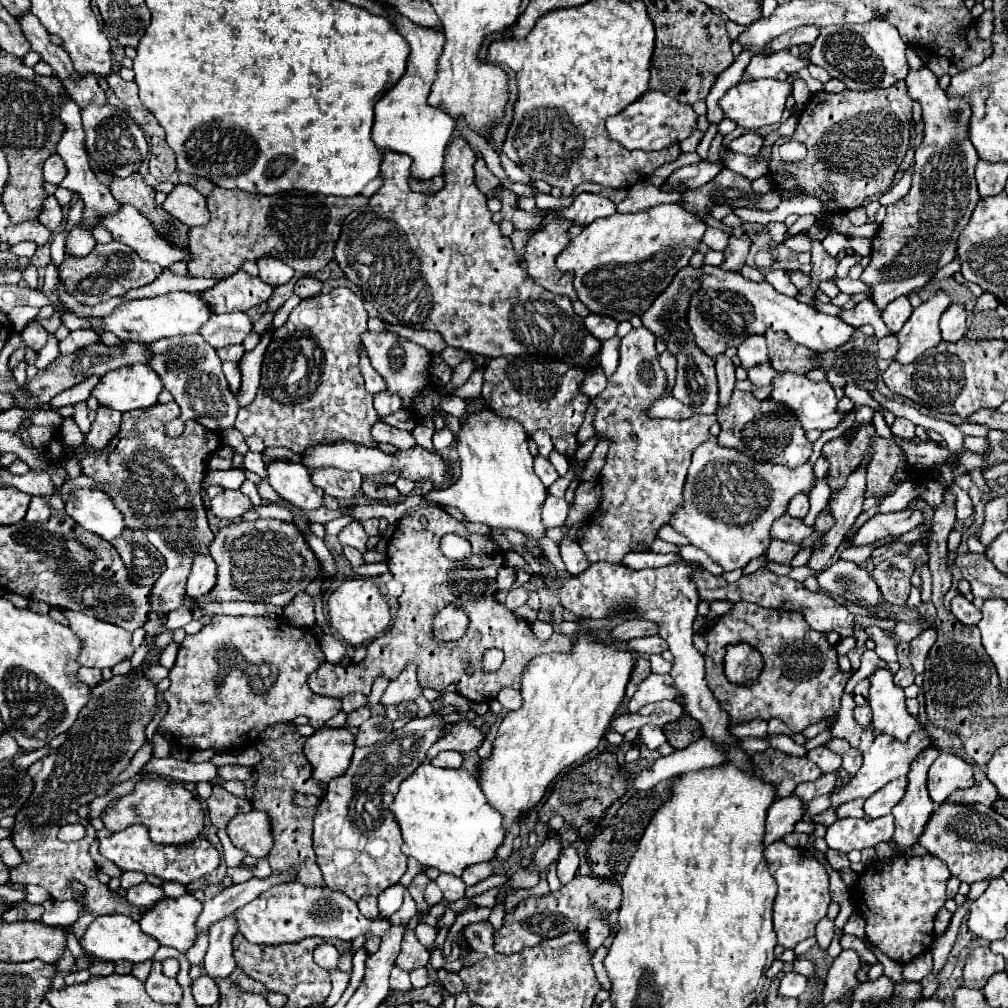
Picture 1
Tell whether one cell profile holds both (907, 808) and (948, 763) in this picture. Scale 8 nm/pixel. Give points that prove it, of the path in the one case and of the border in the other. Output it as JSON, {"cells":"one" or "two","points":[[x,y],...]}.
{"cells":"two","points":[[936,806],[932,798],[929,797],[927,787],[927,773],[930,769],[930,766],[934,763],[934,760],[938,758],[941,752]]}

